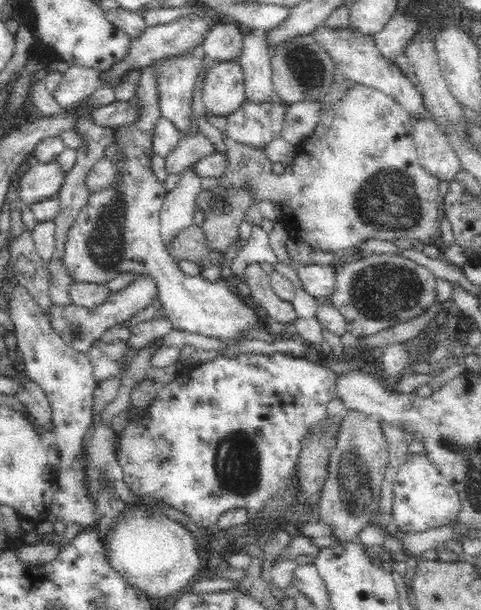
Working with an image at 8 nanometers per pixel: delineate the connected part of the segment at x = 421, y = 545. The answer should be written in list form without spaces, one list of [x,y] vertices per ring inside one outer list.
[[[450,525],[423,532],[406,533],[400,542],[401,551],[406,556],[420,556],[428,550],[436,550],[438,545],[454,539],[455,530]]]

